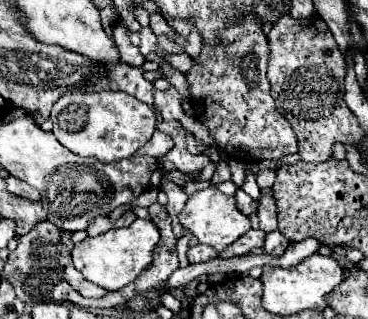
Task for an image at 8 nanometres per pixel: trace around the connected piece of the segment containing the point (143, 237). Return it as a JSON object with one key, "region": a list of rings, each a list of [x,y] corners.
{"region":[[[136,219],[130,227],[110,229],[98,237],[86,237],[72,249],[74,267],[94,285],[106,287],[106,291],[118,291],[124,285],[138,279],[138,275],[152,265],[152,253],[160,241],[160,233],[154,221]]]}

